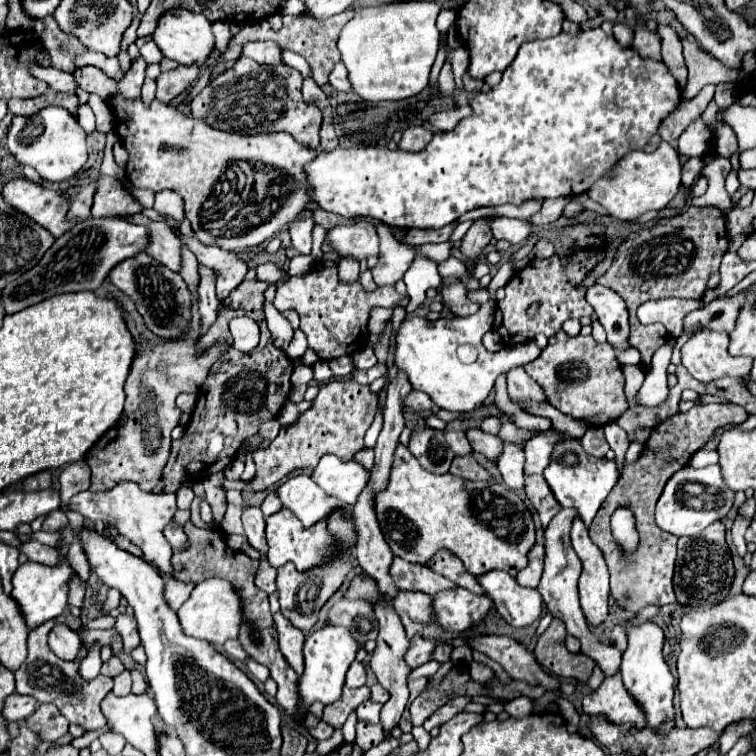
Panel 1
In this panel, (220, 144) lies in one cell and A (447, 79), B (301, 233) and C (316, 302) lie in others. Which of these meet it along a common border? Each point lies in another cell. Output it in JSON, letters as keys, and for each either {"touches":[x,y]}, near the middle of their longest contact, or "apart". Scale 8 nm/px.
{"A":"apart","B":{"touches":[294,220]},"C":"apart"}

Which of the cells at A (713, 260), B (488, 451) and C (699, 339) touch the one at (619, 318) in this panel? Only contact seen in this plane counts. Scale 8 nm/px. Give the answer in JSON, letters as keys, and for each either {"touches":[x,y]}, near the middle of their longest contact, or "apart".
{"A":{"touches":[625,305]},"B":"apart","C":"apart"}

